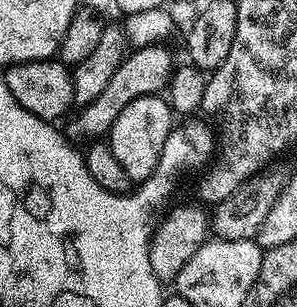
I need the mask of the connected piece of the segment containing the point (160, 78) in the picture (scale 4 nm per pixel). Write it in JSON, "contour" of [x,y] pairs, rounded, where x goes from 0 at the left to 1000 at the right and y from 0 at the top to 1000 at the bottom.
{"contour":[[[525,147],[438,163],[387,225],[387,238],[377,241],[374,264],[360,270],[347,303],[259,362],[266,365],[259,388],[246,388],[232,401],[229,450],[259,459],[259,450],[276,440],[286,459],[337,456],[343,446],[364,443],[387,381],[401,381],[401,368],[414,368],[414,355],[428,355],[428,342],[441,342],[441,329],[485,309],[525,309],[545,300],[572,261],[576,228],[589,212],[589,199],[569,182],[562,153]]]}

